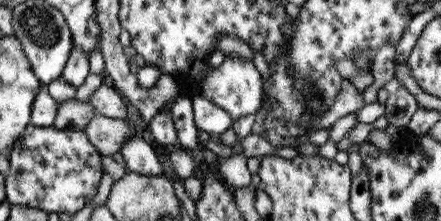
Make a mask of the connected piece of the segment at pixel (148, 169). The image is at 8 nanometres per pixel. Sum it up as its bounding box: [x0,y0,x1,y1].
[118,133,163,176]

